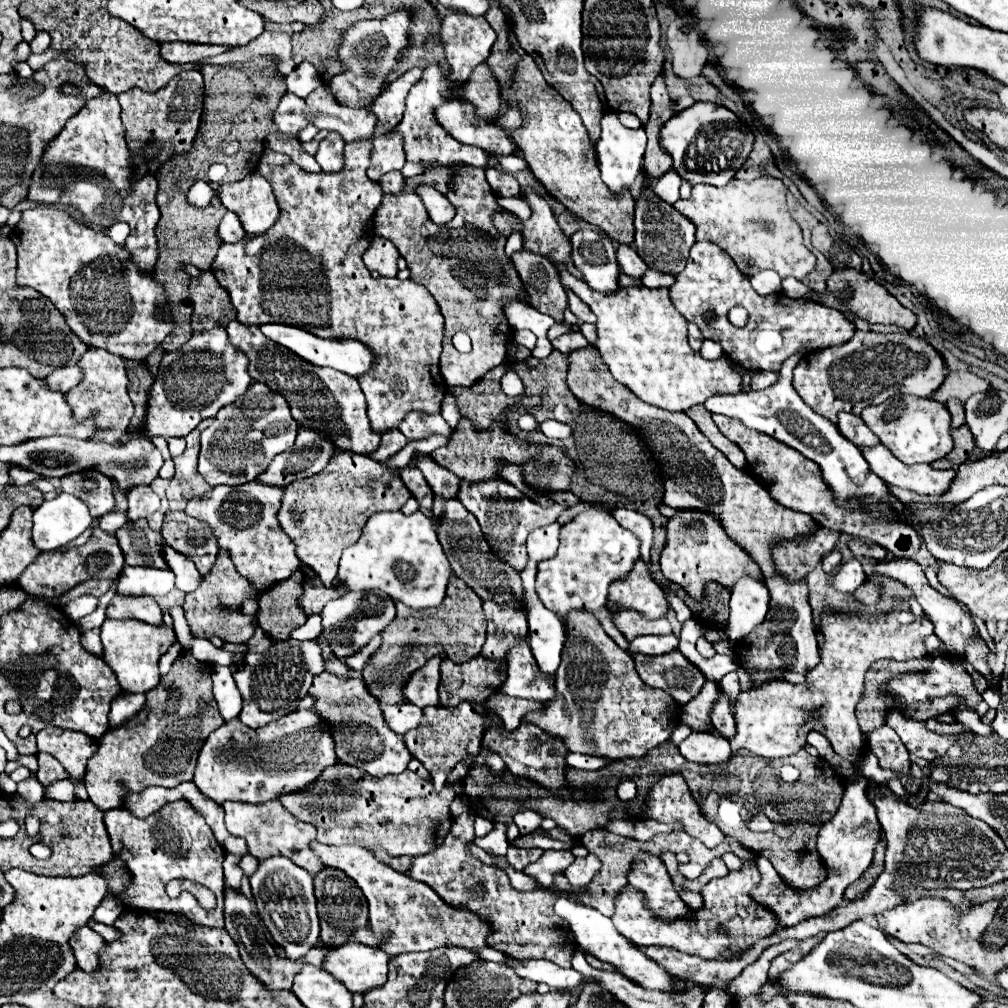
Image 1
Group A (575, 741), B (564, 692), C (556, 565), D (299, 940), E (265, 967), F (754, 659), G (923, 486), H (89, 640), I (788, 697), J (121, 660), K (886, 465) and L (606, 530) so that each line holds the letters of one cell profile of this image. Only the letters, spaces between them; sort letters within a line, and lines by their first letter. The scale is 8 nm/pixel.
A B
C L
D
E
F
G K
H
I
J

